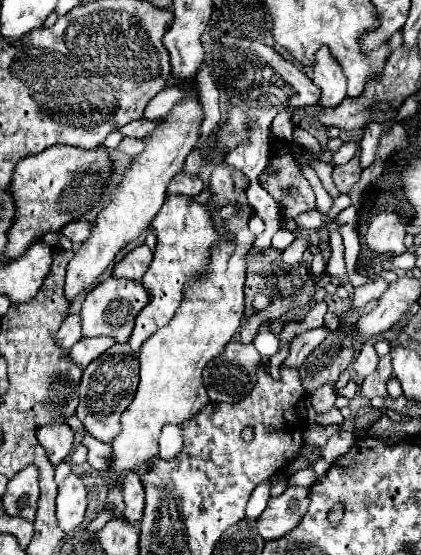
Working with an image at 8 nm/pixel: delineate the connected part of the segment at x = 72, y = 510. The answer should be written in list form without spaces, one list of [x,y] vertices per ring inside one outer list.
[[[70,473],[58,487],[56,497],[56,519],[58,527],[68,535],[84,519],[86,511],[86,487],[76,473]]]

